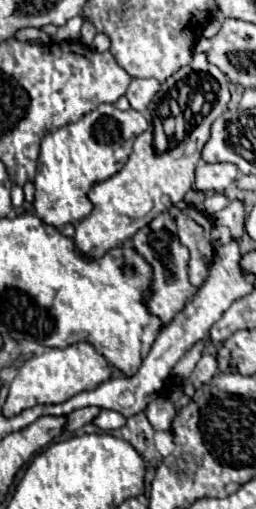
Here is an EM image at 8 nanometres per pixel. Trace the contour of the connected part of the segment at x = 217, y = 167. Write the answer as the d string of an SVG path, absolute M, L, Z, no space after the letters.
M212 163L212 165L200 165L196 169L196 181L194 189L200 191L224 191L228 185L232 185L238 177L236 165L232 163Z

